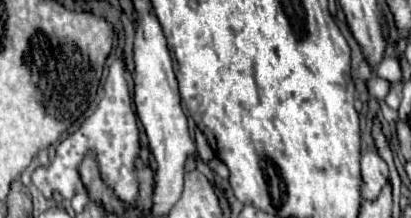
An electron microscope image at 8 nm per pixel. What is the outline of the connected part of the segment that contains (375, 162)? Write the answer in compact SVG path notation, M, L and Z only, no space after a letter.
M364 150L360 156L360 166L362 166L362 198L376 198L380 188L388 180L388 166L386 162L372 150Z

